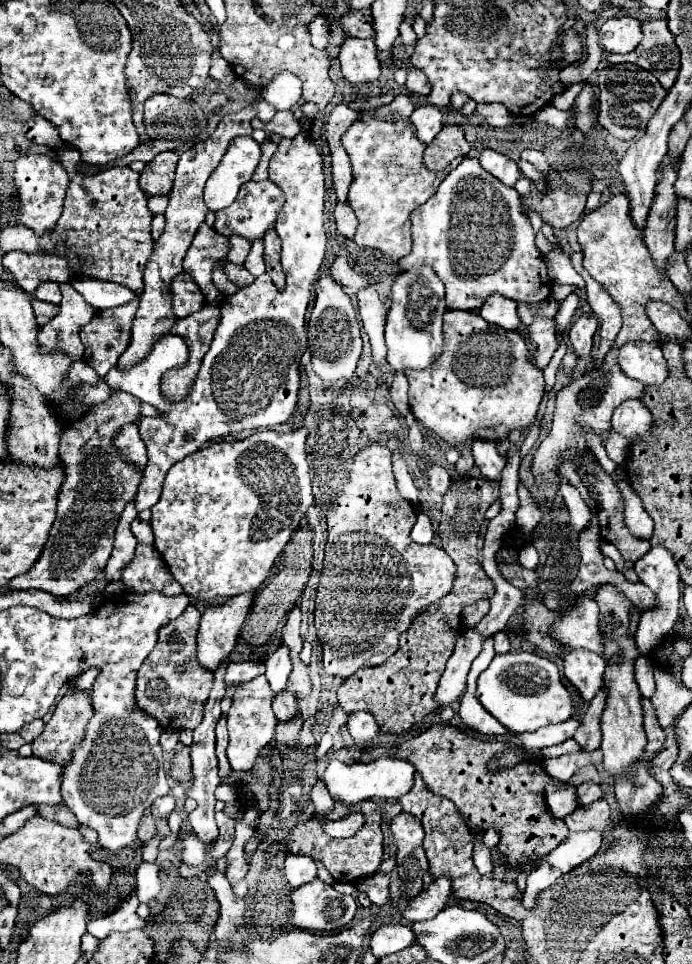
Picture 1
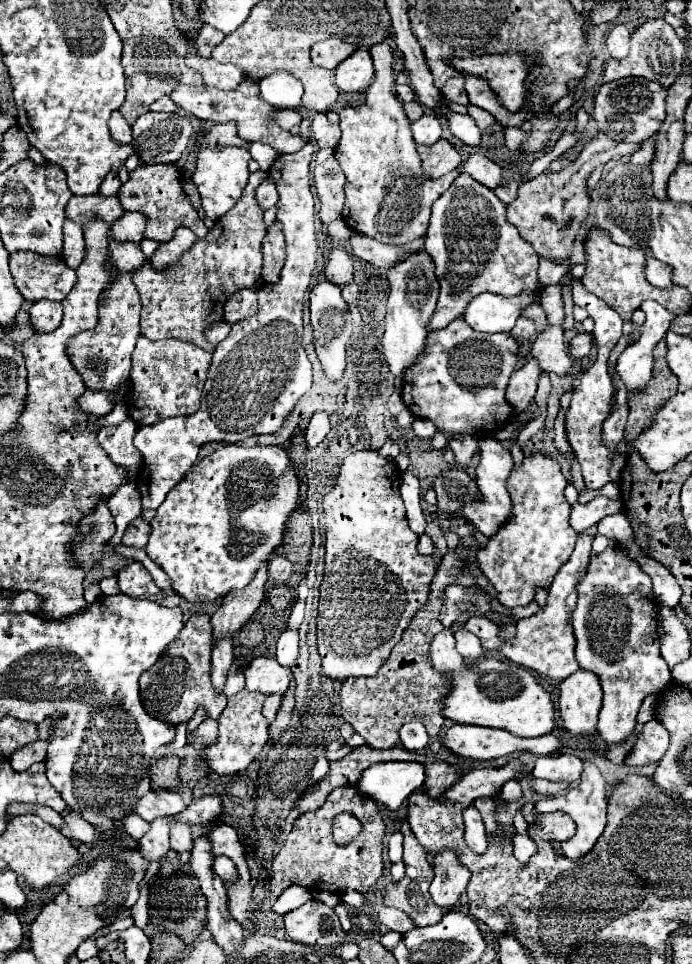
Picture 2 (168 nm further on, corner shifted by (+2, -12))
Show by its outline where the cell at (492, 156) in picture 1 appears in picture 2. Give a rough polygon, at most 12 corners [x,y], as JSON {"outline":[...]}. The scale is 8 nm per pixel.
{"outline":[[471,154],[463,172],[491,190],[501,184],[501,168],[483,154]]}

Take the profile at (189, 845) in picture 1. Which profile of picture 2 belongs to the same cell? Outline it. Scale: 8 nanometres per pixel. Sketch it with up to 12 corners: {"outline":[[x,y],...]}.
{"outline":[[171,822],[171,850],[191,848],[191,830],[183,822]]}

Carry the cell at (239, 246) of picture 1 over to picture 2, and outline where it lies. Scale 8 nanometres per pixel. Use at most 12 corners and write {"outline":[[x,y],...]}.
{"outline":[[249,176],[173,266],[133,272],[141,334],[207,352],[225,302],[261,276],[267,228]]}

